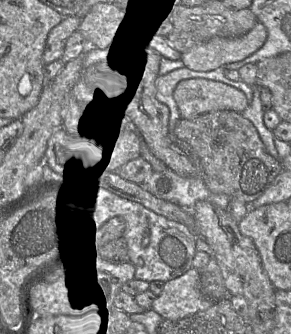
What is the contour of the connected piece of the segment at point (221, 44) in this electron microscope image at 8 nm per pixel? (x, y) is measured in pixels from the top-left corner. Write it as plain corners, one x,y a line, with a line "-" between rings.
257,21
253,29
243,36
214,37
197,44
182,54
181,61
194,71
212,71
249,57
264,45
266,39
267,29

